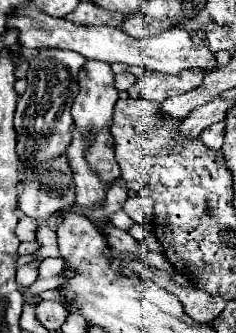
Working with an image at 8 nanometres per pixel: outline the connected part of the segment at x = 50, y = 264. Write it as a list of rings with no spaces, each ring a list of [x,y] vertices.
[[[47,257],[45,258],[38,270],[38,279],[50,278],[52,276],[58,275],[61,271],[63,271],[65,267],[65,261],[61,257]]]

